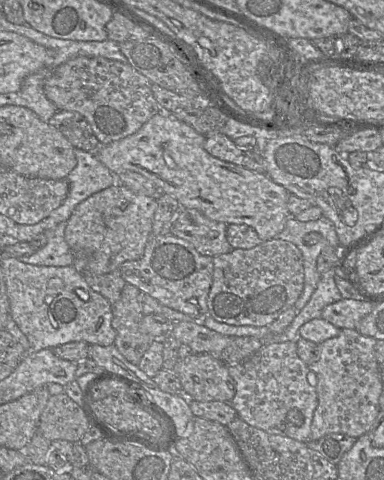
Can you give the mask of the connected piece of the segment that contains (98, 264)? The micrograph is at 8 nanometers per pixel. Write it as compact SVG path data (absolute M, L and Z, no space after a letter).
M116 183L99 191L81 203L73 210L65 229L65 241L74 255L75 267L82 275L83 271L102 275L119 270L122 263L140 259L146 244L152 236L152 223L157 208L157 200L150 196L138 194L121 183Z

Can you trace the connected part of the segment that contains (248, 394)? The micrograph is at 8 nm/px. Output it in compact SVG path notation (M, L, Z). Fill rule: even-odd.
M296 342L264 345L247 360L228 366L235 381L236 394L230 404L238 417L269 434L310 441L311 424L318 405L316 380L297 354Z

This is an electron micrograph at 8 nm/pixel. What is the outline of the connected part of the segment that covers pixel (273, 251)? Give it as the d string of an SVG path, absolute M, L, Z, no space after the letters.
M280 238L263 241L251 249L234 248L213 257L213 279L208 295L208 310L216 321L236 326L269 326L282 312L292 307L304 288L303 257L300 249Z

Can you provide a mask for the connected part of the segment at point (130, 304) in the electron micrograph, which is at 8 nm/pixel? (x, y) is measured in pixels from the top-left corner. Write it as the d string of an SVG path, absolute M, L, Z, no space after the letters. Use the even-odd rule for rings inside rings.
M125 284L119 300L112 305L112 327L116 331L114 346L132 364L138 365L154 338L140 331L144 314L139 302L141 291Z

